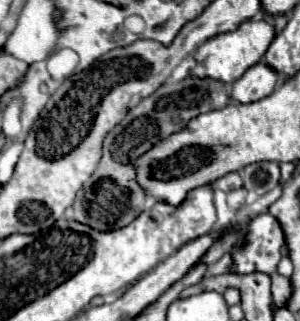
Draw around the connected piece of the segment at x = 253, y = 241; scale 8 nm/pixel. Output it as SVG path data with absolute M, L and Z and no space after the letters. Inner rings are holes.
M262 213L248 225L246 243L240 249L232 249L234 271L252 273L262 271L272 277L280 261L280 247L284 245L284 233L276 217Z

